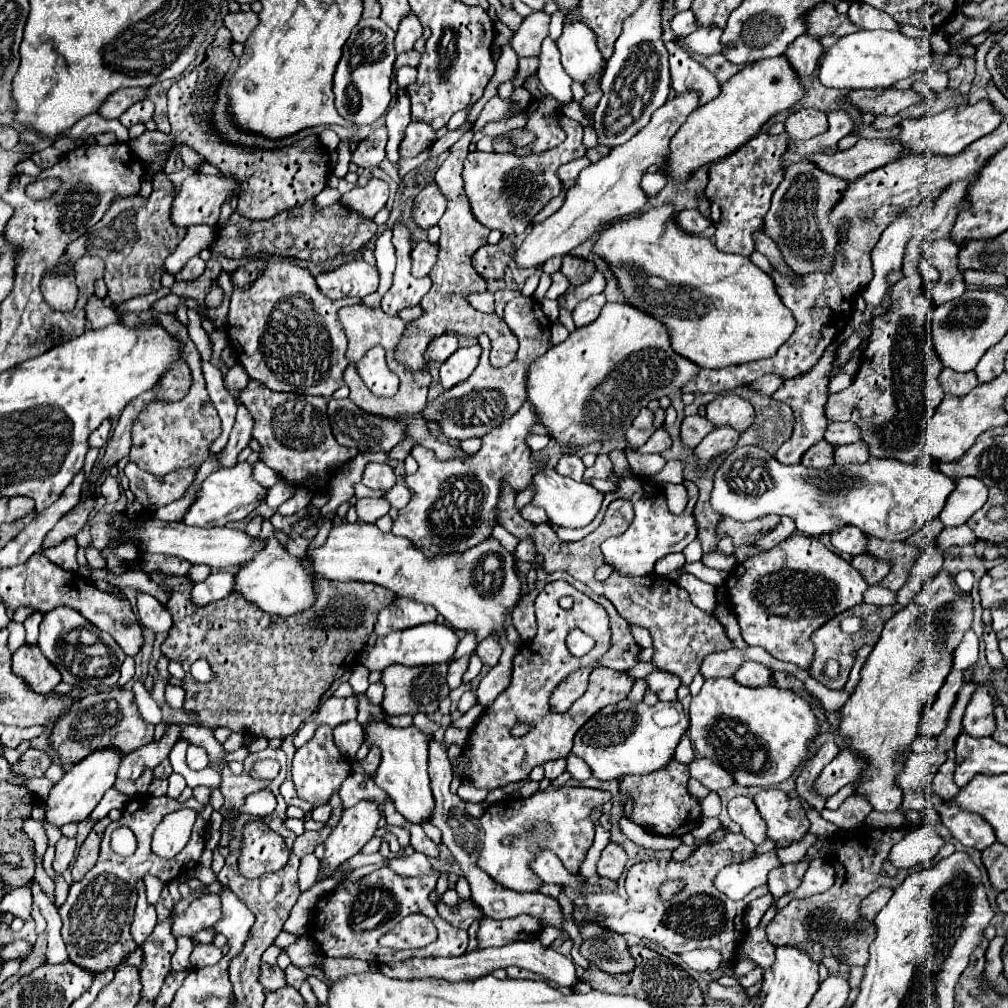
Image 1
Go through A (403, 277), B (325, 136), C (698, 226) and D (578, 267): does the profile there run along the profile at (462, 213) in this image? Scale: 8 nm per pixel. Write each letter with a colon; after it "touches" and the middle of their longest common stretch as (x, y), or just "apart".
A: touches (427, 291)
B: apart
C: apart
D: apart

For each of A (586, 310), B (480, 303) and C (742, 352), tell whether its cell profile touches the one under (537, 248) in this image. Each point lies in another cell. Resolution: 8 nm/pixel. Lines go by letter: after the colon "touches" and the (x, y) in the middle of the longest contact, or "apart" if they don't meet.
A: apart
B: apart
C: touches (618, 220)

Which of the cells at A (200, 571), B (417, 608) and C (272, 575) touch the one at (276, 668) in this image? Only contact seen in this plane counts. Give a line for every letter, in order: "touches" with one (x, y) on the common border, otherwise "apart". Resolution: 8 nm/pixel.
A: touches (188, 580)
B: touches (381, 610)
C: touches (276, 614)

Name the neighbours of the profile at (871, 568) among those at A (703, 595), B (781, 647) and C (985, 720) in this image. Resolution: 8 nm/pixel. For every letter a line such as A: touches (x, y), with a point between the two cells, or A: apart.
A: apart
B: touches (859, 572)
C: apart

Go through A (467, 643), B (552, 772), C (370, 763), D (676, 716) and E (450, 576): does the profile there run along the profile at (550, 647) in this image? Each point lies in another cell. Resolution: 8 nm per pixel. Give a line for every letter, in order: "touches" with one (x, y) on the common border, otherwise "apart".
A: apart
B: touches (553, 759)
C: apart
D: touches (592, 716)
E: touches (510, 678)

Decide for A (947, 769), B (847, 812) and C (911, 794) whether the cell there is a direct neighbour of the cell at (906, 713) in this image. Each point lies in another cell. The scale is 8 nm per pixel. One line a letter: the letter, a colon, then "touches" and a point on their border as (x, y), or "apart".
A: apart
B: touches (866, 799)
C: touches (897, 781)

